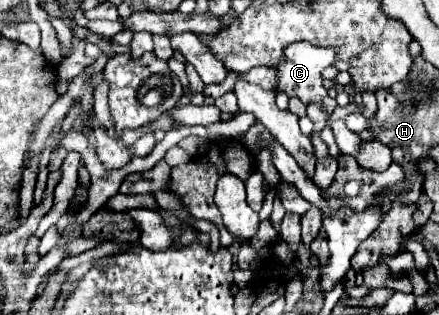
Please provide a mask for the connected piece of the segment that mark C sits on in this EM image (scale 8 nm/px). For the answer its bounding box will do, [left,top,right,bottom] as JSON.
[276,41,336,105]

